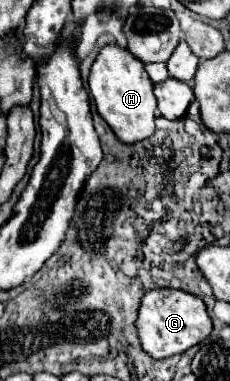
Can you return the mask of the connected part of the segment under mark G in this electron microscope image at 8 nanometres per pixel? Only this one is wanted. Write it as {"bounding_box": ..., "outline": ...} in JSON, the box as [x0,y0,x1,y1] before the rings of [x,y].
{"bounding_box":[136,288,212,360],"outline":[[[156,288],[144,292],[138,308],[136,328],[138,328],[142,350],[150,358],[162,360],[162,358],[182,354],[188,348],[206,340],[208,334],[212,332],[212,320],[206,312],[206,304],[198,296],[174,288]]]}

